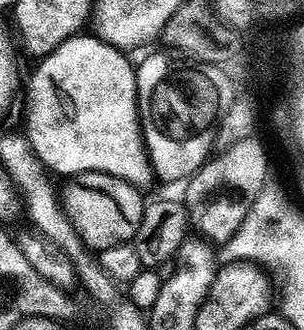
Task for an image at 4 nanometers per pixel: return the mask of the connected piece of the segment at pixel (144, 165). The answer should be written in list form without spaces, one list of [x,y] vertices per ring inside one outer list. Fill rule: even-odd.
[[[80,34],[71,36],[65,42],[61,42],[48,56],[42,57],[36,63],[39,65],[36,66],[35,73],[32,74],[31,81],[27,84],[27,128],[25,127],[25,135],[39,161],[52,173],[58,174],[60,172],[63,178],[74,178],[83,172],[104,172],[136,186],[143,186],[143,183],[146,182],[147,176],[149,177],[149,164],[145,159],[145,149],[139,127],[139,99],[137,98],[137,86],[135,85],[136,65],[134,63],[130,64],[123,56],[126,55],[120,49],[115,48],[112,44],[106,44],[98,36]]]

